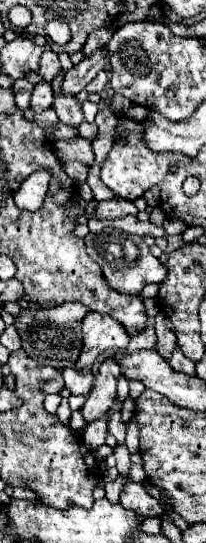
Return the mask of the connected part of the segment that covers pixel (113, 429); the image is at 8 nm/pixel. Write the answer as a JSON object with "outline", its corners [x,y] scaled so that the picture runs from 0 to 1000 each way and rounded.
{"outline":[[[558,740],[549,744],[549,751],[529,755],[529,796],[568,807],[568,821],[597,821],[607,818],[607,781],[587,777],[587,755],[568,755],[568,744],[578,740]]]}

